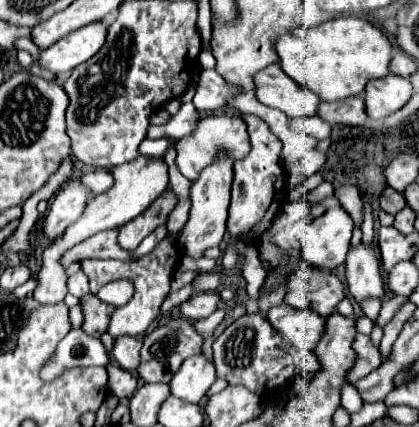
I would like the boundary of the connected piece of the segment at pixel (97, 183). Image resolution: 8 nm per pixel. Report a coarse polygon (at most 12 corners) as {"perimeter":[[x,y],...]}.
{"perimeter":[[100,168],[84,174],[82,182],[92,196],[106,192],[114,184],[110,170]]}

